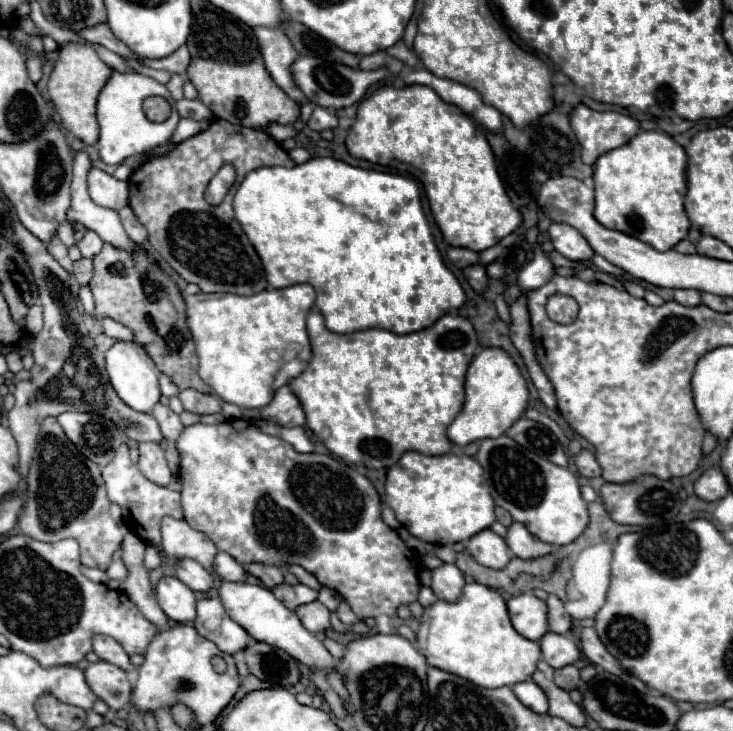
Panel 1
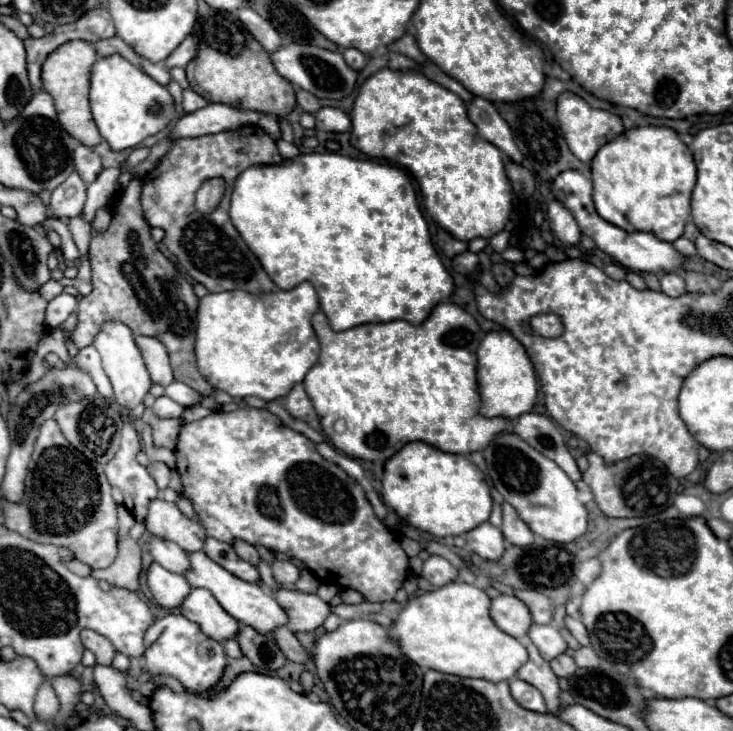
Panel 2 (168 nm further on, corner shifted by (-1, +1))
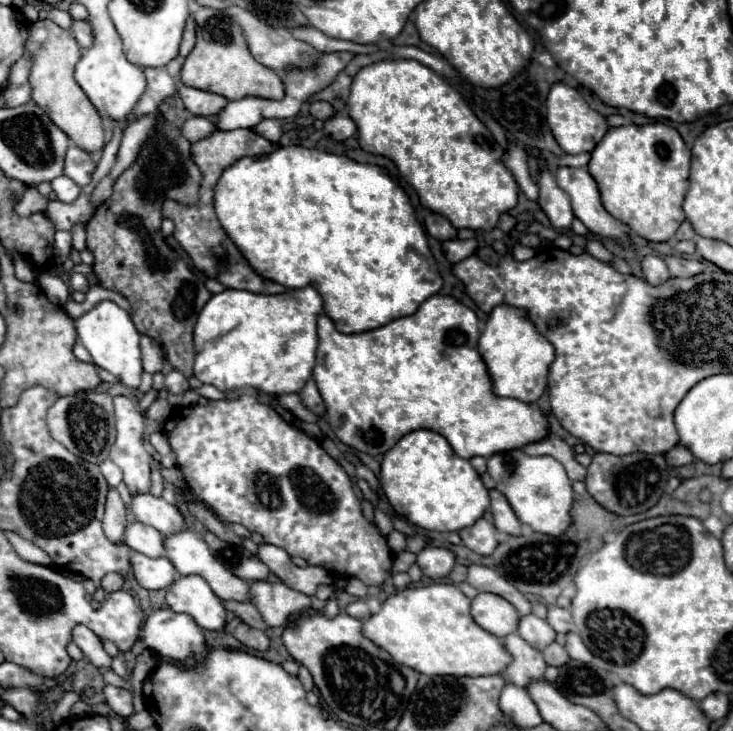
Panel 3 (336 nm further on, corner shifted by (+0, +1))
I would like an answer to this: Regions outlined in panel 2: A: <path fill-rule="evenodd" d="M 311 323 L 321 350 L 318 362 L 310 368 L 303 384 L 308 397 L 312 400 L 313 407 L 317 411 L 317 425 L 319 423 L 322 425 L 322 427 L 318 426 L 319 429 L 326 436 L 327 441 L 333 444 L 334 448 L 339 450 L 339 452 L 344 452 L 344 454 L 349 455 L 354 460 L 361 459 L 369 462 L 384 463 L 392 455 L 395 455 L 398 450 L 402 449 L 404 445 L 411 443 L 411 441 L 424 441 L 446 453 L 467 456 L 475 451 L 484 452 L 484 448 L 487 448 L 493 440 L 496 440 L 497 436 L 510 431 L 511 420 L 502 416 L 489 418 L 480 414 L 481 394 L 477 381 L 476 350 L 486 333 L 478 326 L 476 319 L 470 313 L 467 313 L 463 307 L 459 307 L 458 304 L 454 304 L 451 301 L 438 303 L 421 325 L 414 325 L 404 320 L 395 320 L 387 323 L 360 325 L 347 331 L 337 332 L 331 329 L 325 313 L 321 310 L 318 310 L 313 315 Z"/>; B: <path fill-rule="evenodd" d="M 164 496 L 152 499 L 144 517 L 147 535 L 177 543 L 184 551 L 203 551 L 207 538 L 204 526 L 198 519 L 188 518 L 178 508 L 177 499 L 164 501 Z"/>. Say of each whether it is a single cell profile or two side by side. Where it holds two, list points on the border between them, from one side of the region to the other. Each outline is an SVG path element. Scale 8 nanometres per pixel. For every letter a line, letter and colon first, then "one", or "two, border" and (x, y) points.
A: one
B: one

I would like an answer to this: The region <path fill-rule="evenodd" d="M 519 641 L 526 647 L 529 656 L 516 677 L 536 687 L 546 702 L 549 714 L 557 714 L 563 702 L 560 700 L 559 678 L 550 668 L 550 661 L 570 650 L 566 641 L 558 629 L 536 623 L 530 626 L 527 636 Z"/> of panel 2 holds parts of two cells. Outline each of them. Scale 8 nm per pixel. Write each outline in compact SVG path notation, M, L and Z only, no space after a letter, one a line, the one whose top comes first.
M533 623L530 630L528 630L527 636L538 648L543 659L548 662L570 650L566 645L566 641L562 639L560 631L550 627L550 625L536 625L536 623Z
M528 636L521 637L519 641L526 647L529 656L528 661L518 670L516 677L536 687L546 702L549 714L557 714L560 706L563 706L563 702L560 700L559 678L550 668L550 662L543 659L538 648Z

